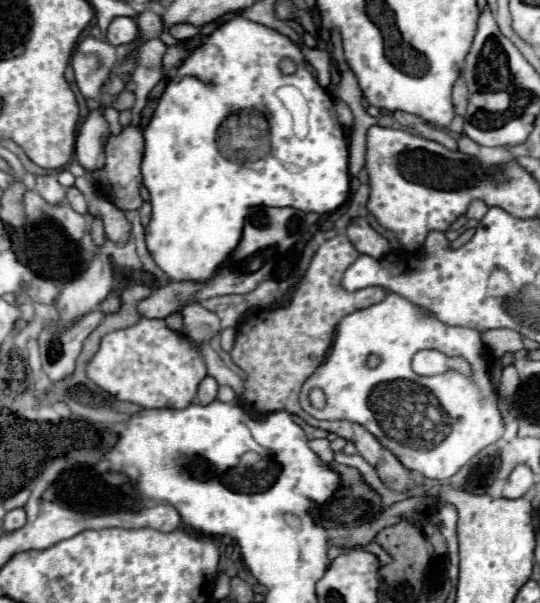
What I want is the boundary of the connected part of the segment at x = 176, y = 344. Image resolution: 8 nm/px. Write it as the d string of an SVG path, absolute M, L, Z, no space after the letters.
M140 318L138 324L110 332L102 338L100 350L94 354L94 358L86 366L86 374L92 382L96 382L102 390L110 392L118 400L134 402L144 408L186 408L194 398L198 384L206 376L206 364L202 362L202 354L182 338L182 334L170 330L164 320L150 320Z

